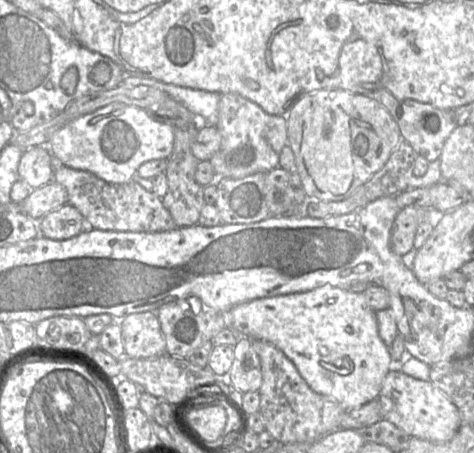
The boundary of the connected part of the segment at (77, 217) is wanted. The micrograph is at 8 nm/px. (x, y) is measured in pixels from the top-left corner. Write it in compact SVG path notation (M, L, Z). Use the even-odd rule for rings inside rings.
M71 204L52 210L40 219L43 237L65 240L81 233L83 216Z

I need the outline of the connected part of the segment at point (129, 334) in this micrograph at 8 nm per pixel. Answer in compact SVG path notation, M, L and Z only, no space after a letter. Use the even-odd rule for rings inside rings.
M156 312L133 313L120 322L124 354L148 359L166 354L166 343Z

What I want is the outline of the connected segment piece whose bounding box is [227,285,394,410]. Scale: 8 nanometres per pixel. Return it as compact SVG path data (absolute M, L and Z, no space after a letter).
M325 285L307 292L258 298L227 312L228 327L241 337L268 342L281 350L296 366L313 391L351 410L378 398L387 373L394 362L389 347L378 333L376 312L366 303L363 293Z

